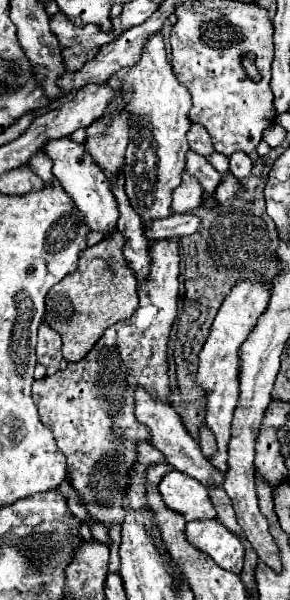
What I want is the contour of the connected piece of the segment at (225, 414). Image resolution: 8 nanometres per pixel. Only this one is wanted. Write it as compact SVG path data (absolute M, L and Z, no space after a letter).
M240 281L236 287L228 293L224 303L218 309L218 315L212 323L210 335L200 351L200 367L198 367L198 385L202 385L208 391L208 413L206 413L206 425L212 429L212 433L218 439L218 453L210 459L214 467L226 471L226 449L230 439L230 421L232 413L238 401L238 347L246 337L252 333L254 325L258 323L258 317L266 311L270 299L270 291L262 287L260 283Z

